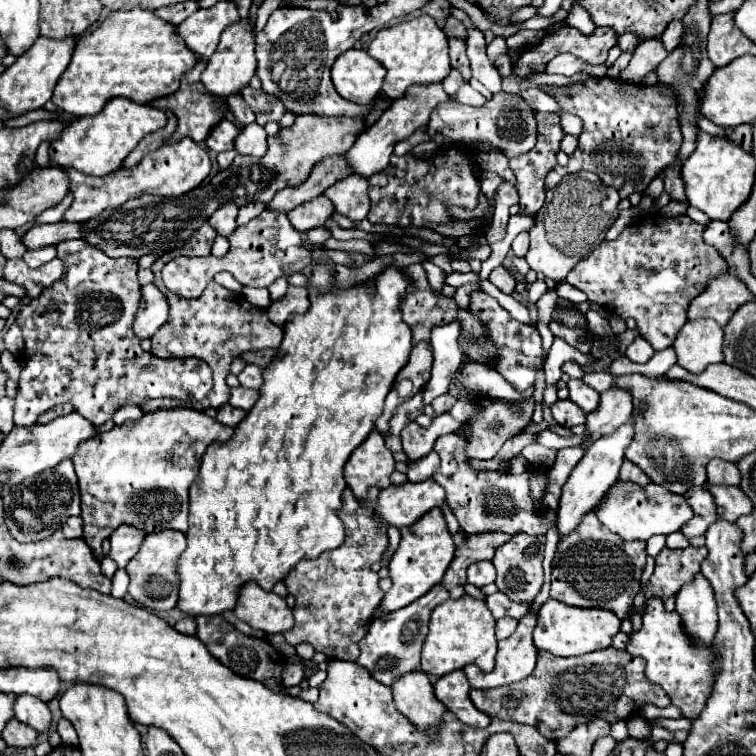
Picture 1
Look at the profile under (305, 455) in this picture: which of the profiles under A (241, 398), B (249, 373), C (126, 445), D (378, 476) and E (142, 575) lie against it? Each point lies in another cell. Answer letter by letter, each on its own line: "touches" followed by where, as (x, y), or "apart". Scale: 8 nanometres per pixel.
A: touches (255, 402)
B: touches (262, 380)
C: touches (197, 474)
D: touches (350, 455)
E: touches (177, 570)

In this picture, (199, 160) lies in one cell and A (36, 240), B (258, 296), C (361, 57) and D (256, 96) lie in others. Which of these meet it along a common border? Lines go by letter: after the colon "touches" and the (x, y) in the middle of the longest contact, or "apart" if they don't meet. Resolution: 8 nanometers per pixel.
A: touches (70, 221)
B: apart
C: apart
D: apart

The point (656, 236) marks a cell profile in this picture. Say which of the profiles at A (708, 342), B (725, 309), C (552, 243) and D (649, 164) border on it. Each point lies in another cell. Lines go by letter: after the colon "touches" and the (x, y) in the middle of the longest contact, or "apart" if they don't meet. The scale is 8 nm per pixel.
A: touches (678, 331)
B: touches (700, 291)
C: touches (583, 258)
D: apart

